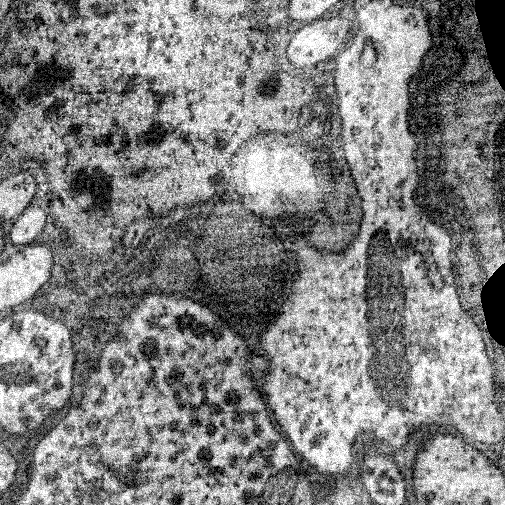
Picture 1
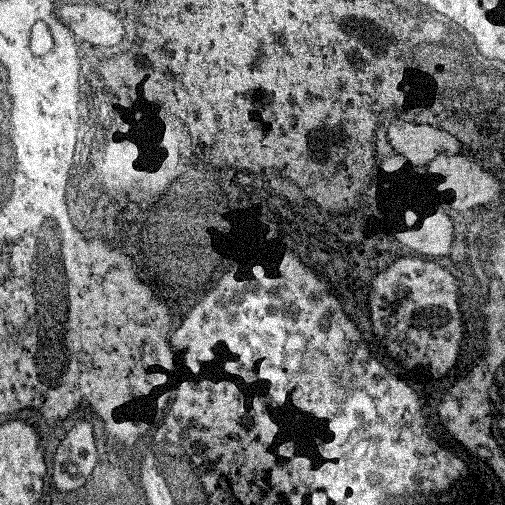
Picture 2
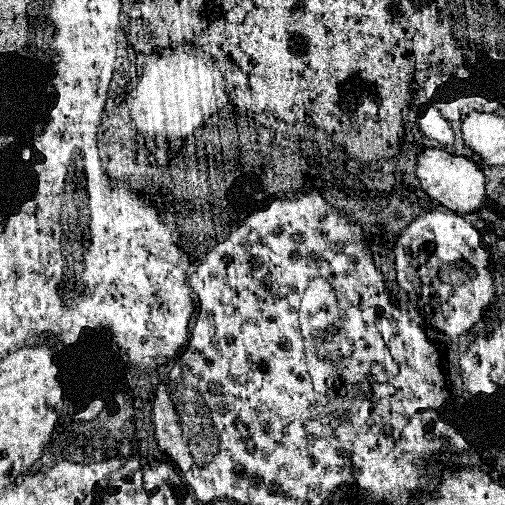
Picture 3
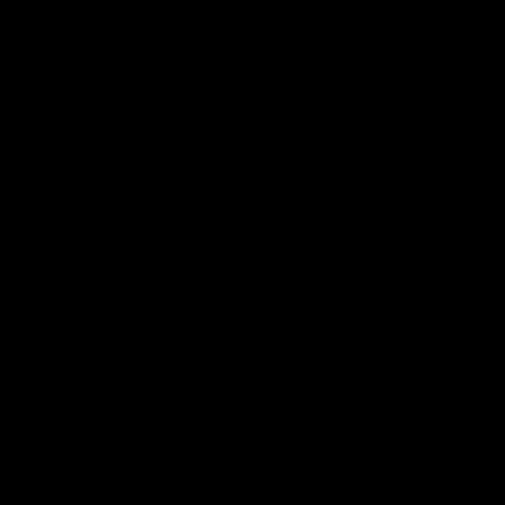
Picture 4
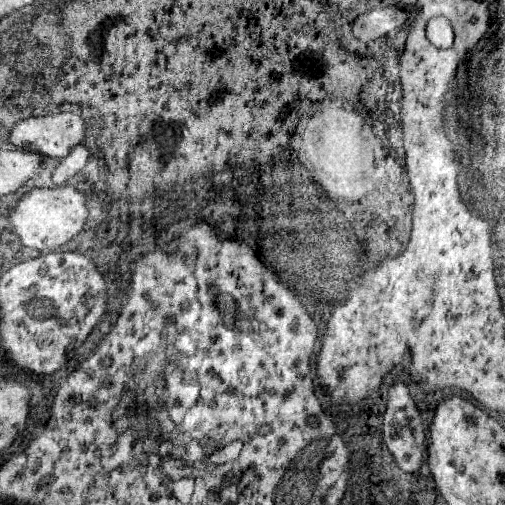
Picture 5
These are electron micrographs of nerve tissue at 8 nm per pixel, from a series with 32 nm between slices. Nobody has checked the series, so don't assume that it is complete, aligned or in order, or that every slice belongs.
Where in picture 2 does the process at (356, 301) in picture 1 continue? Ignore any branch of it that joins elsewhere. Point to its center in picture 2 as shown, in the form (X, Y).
(62, 322)

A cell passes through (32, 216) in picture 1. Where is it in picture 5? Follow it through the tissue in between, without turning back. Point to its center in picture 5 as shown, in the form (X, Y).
(68, 166)

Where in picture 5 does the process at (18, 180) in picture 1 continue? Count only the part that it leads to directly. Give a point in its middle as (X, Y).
(54, 135)

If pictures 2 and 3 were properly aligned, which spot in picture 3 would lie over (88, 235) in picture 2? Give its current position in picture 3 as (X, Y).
(116, 170)

